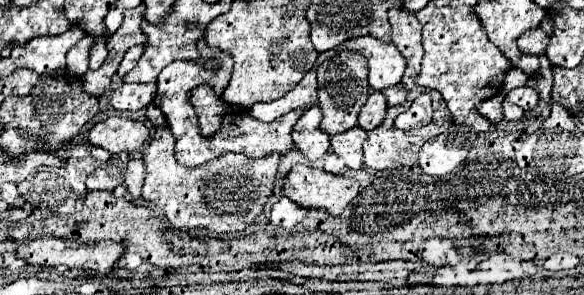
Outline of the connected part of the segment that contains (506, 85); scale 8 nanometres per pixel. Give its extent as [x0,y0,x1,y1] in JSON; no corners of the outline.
[503,68,529,92]

